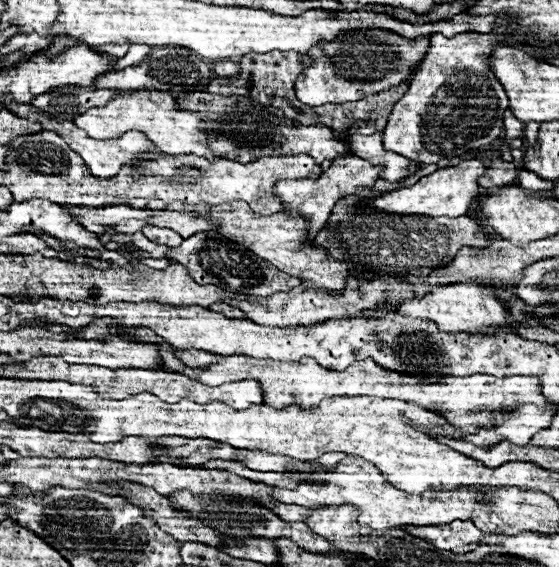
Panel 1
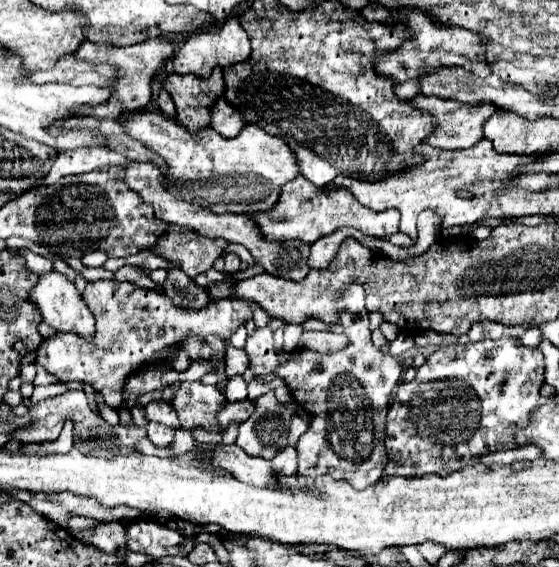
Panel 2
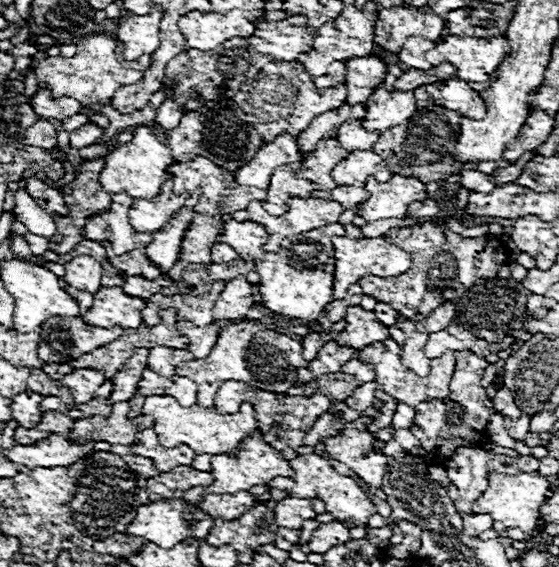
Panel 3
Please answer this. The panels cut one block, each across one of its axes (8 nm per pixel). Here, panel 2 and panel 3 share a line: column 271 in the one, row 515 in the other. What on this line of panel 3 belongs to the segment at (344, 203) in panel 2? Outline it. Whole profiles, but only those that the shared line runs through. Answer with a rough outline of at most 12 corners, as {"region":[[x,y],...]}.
{"region":[[190,488],[184,498],[212,518],[236,520],[258,504],[250,492],[202,496]]}

